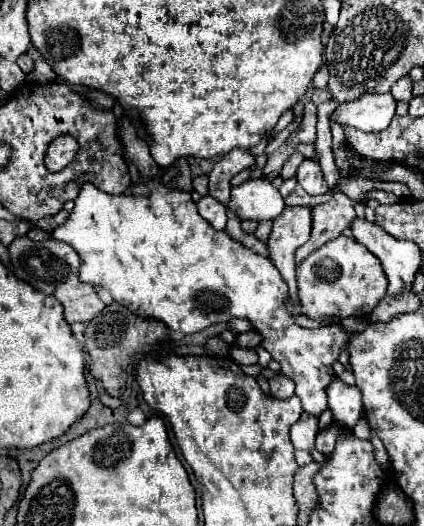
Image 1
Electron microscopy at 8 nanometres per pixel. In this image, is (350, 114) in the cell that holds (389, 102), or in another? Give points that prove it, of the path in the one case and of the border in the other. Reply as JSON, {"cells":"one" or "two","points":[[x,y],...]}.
{"cells":"one","points":[[371,102]]}

